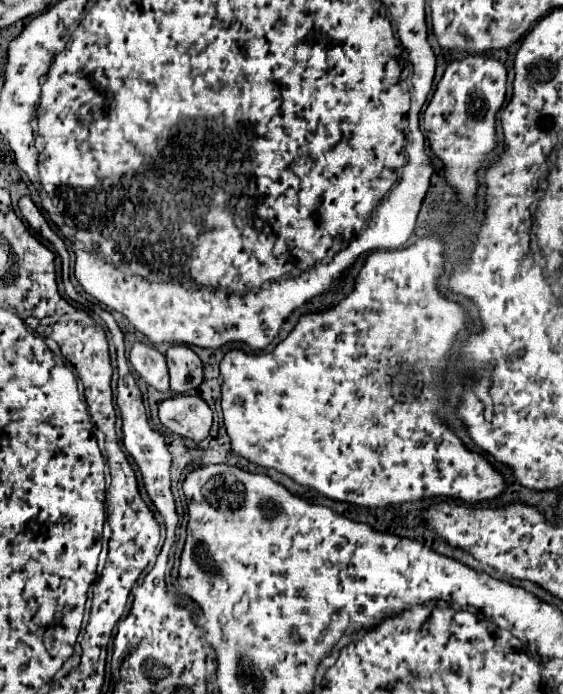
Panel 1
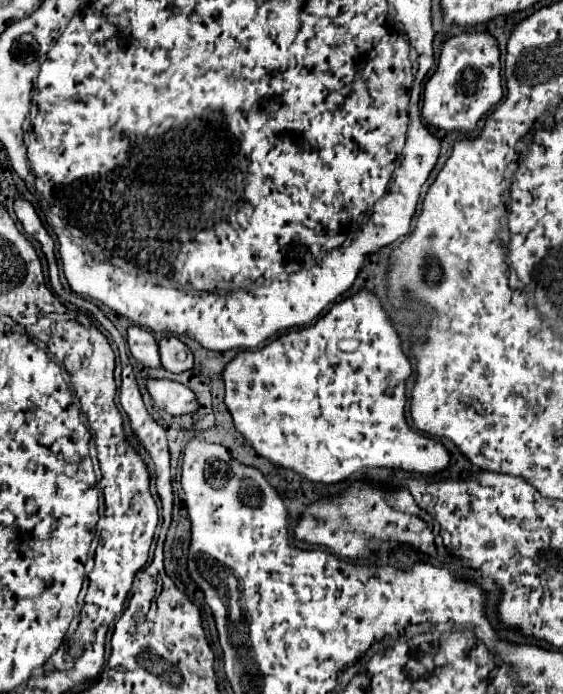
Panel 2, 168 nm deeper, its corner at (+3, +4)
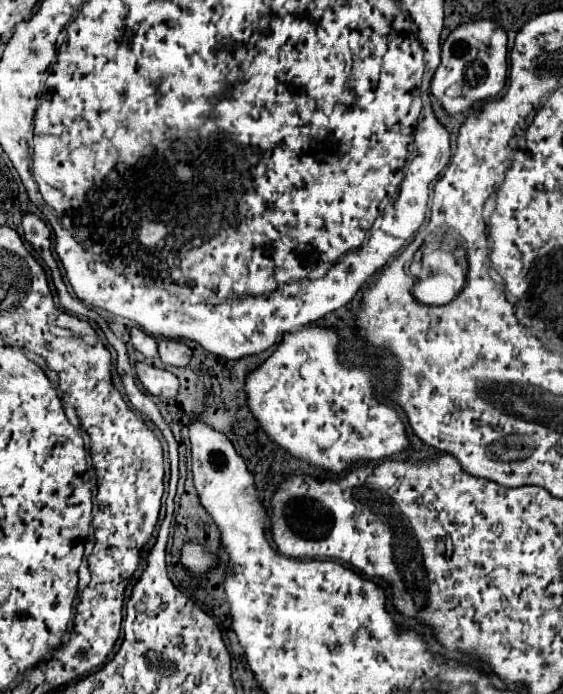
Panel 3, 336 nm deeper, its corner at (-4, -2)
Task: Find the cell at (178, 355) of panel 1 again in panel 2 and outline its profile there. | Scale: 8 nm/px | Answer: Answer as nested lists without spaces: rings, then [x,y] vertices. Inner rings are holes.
[[[175,336],[163,338],[159,342],[159,352],[161,352],[161,364],[167,372],[181,374],[193,368],[193,354],[191,350]]]

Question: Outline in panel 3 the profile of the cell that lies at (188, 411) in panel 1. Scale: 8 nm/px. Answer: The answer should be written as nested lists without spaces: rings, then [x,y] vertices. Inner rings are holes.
[[[136,362],[136,378],[146,388],[148,394],[160,398],[174,398],[178,392],[178,378],[162,368],[154,368],[146,362]]]

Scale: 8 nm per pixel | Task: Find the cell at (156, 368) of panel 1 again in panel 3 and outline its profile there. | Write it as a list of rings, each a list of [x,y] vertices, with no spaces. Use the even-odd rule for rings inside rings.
[[[132,328],[132,330],[130,330],[130,342],[132,342],[134,348],[136,348],[138,352],[142,352],[146,358],[158,356],[156,340],[154,340],[148,332],[144,332],[142,328]]]

